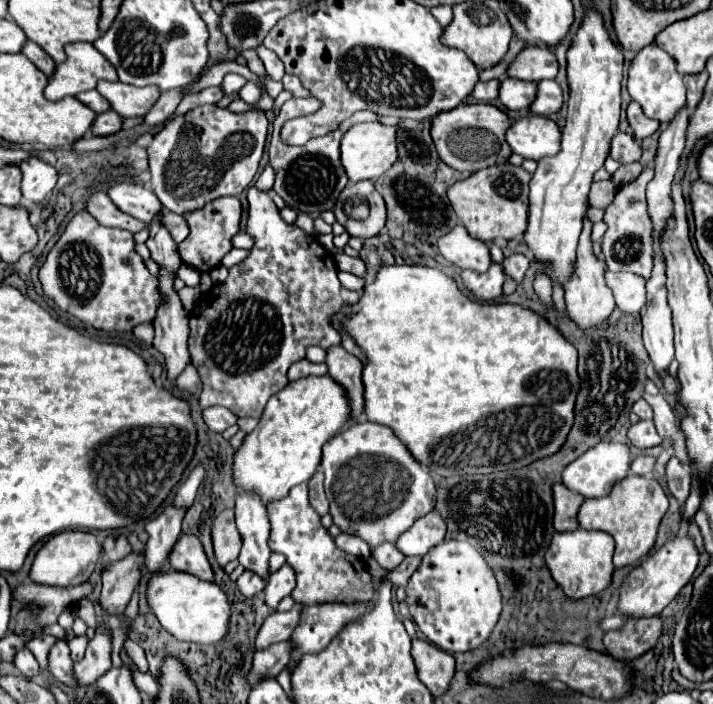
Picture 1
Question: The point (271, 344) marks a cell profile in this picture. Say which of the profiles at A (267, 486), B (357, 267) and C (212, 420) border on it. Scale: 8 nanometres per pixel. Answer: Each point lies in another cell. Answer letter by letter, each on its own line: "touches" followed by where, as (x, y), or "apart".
A: touches (270, 398)
B: touches (335, 263)
C: touches (224, 407)

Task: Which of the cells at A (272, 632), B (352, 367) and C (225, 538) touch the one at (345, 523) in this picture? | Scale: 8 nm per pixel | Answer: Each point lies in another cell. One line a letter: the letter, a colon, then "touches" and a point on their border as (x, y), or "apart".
A: apart
B: touches (357, 422)
C: apart

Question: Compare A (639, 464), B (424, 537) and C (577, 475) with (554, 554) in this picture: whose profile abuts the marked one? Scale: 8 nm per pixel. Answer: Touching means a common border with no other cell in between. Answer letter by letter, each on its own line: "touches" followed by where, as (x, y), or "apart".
A: apart
B: apart
C: apart

